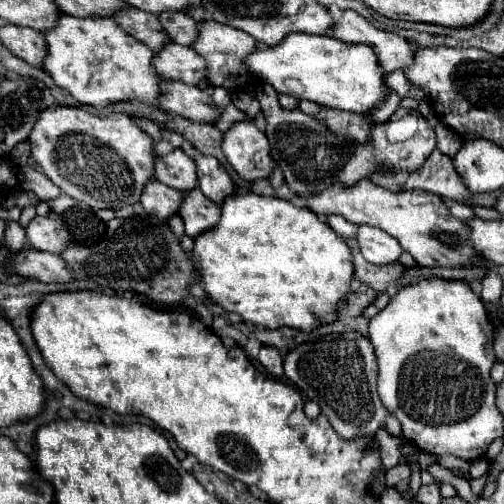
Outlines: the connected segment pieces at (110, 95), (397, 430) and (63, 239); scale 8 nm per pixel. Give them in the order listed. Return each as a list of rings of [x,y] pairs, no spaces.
[[[61,15],[59,25],[53,31],[47,31],[45,37],[49,55],[43,61],[43,69],[79,103],[95,109],[121,101],[157,105],[163,79],[153,69],[155,53],[145,47],[145,43],[125,33],[113,19],[77,19]]]
[[[345,331],[341,335],[327,335],[317,341],[309,341],[293,349],[283,363],[285,377],[297,385],[305,399],[313,399],[321,405],[321,413],[327,415],[333,429],[345,437],[371,435],[387,427],[387,433],[403,439],[401,423],[393,419],[385,421],[389,411],[383,407],[377,395],[377,357],[367,337],[357,331]]]
[[[37,215],[25,231],[29,245],[37,251],[49,251],[59,255],[71,245],[69,229],[63,225],[61,219],[47,219]]]

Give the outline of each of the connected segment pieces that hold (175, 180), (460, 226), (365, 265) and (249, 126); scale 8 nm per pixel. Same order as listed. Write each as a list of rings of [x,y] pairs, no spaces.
[[[183,149],[161,155],[155,163],[155,177],[157,181],[179,191],[191,191],[197,187],[195,161]]]
[[[363,179],[357,183],[357,187],[353,187],[353,191],[341,191],[341,187],[333,187],[333,191],[309,197],[307,203],[317,215],[343,215],[351,223],[371,225],[387,231],[401,243],[407,253],[415,257],[419,265],[425,267],[473,267],[475,259],[483,259],[479,251],[469,243],[469,229],[465,223],[449,213],[439,195],[427,191],[413,189],[393,193]]]
[[[355,243],[351,245],[351,251],[353,251],[353,257],[355,257],[355,261],[353,261],[353,265],[355,265],[355,279],[367,283],[377,293],[385,293],[389,289],[389,285],[397,283],[405,275],[405,271],[407,271],[407,267],[401,265],[401,263],[381,267],[381,265],[373,265],[373,263],[365,261],[365,257],[359,251],[359,245],[355,245]]]
[[[253,121],[235,123],[223,139],[223,153],[231,167],[249,183],[257,179],[269,179],[275,163],[271,159],[271,147],[263,131]]]

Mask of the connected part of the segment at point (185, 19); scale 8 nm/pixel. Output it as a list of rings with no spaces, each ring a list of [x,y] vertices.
[[[167,13],[167,15],[169,19],[161,19],[161,25],[165,27],[165,31],[169,31],[169,35],[173,35],[173,43],[193,47],[199,25],[185,13]]]

